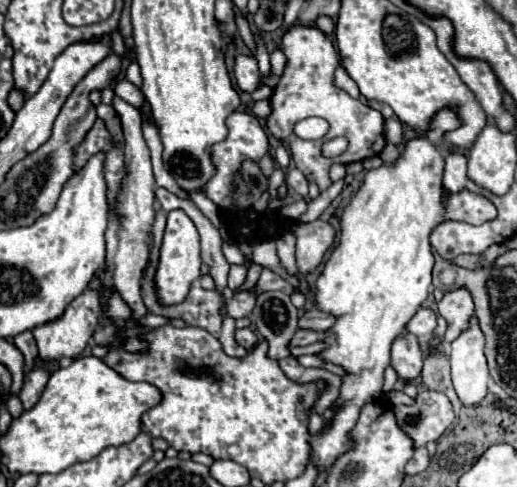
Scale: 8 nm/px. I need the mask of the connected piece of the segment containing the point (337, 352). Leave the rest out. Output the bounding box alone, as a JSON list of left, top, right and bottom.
[311,108,497,470]

